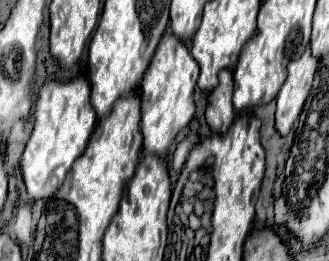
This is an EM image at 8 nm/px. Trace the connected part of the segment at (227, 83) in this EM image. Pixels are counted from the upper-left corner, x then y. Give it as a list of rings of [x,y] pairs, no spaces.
[[[224,69],[220,71],[216,89],[208,95],[208,107],[206,107],[206,121],[210,129],[218,135],[224,135],[234,119],[232,109],[232,71]]]

